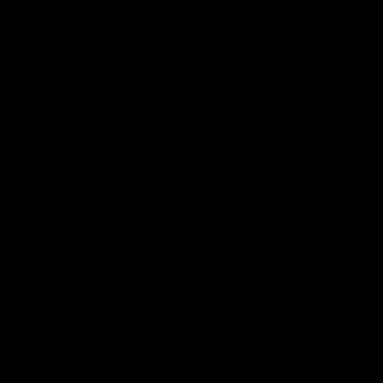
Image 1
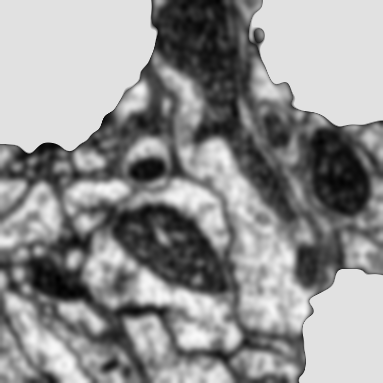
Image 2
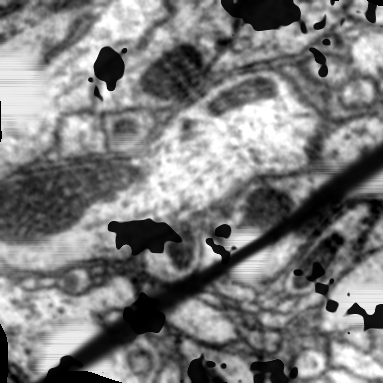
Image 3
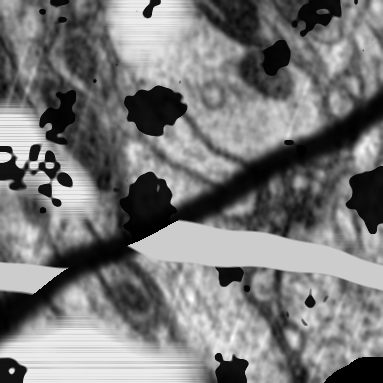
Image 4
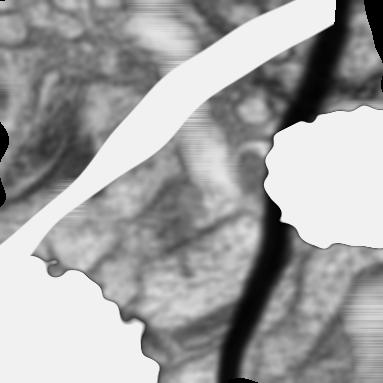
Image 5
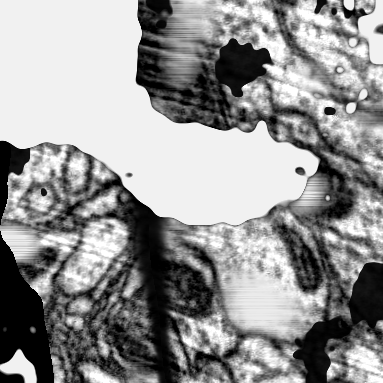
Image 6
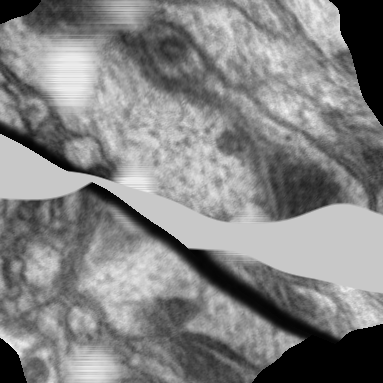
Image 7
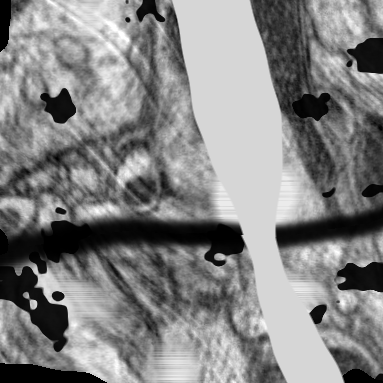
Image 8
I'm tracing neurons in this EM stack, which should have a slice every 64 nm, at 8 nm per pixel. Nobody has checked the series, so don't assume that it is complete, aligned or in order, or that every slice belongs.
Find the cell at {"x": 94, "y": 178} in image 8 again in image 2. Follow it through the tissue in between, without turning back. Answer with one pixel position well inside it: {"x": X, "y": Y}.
{"x": 87, "y": 160}

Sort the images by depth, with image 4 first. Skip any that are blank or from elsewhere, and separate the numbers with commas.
4, 7, 5, 3, 6, 8, 2

